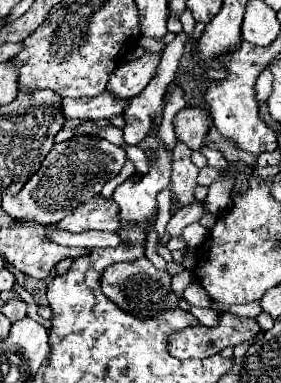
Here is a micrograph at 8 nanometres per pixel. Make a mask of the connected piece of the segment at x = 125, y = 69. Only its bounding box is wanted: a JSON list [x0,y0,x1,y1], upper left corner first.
[107,53,161,99]

